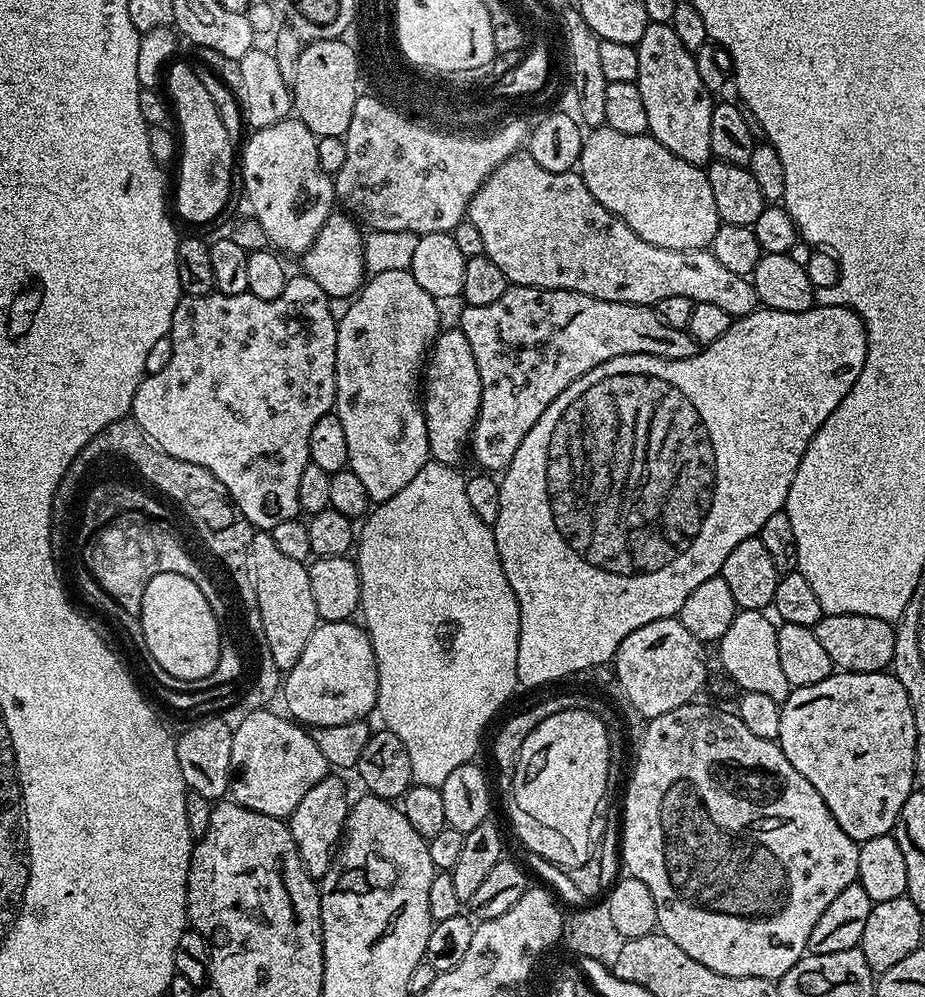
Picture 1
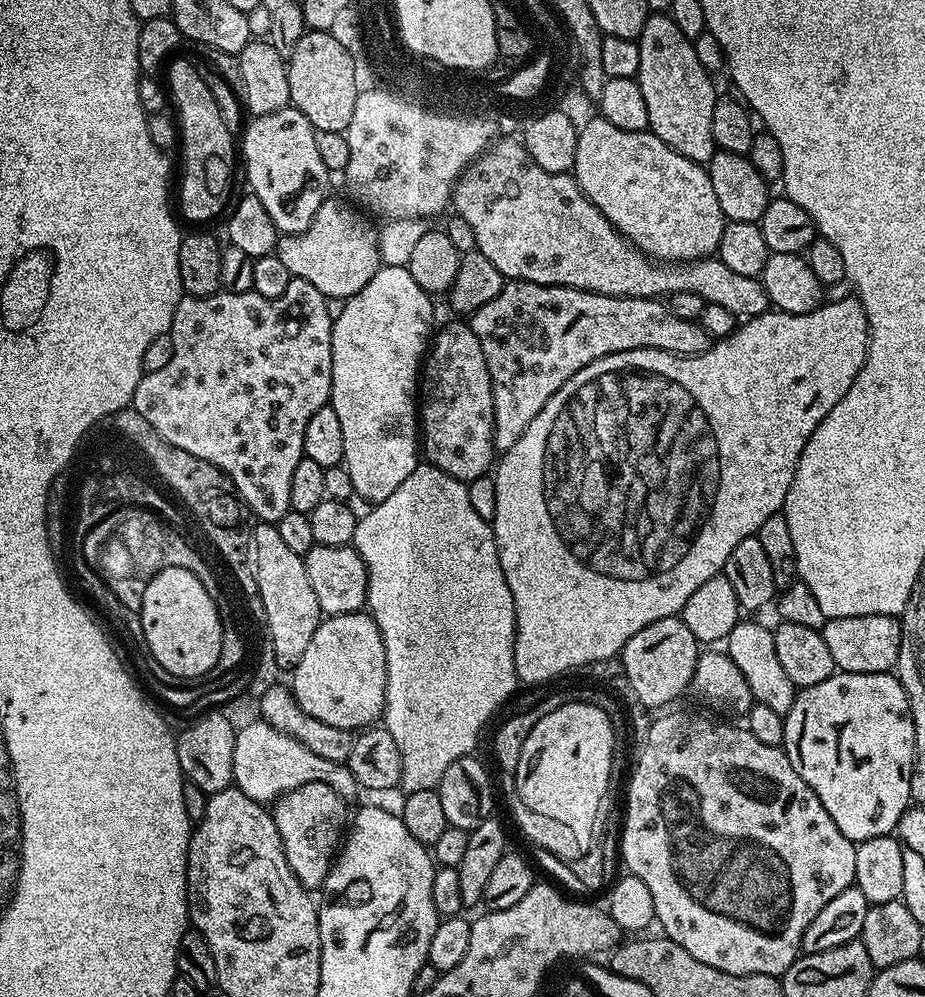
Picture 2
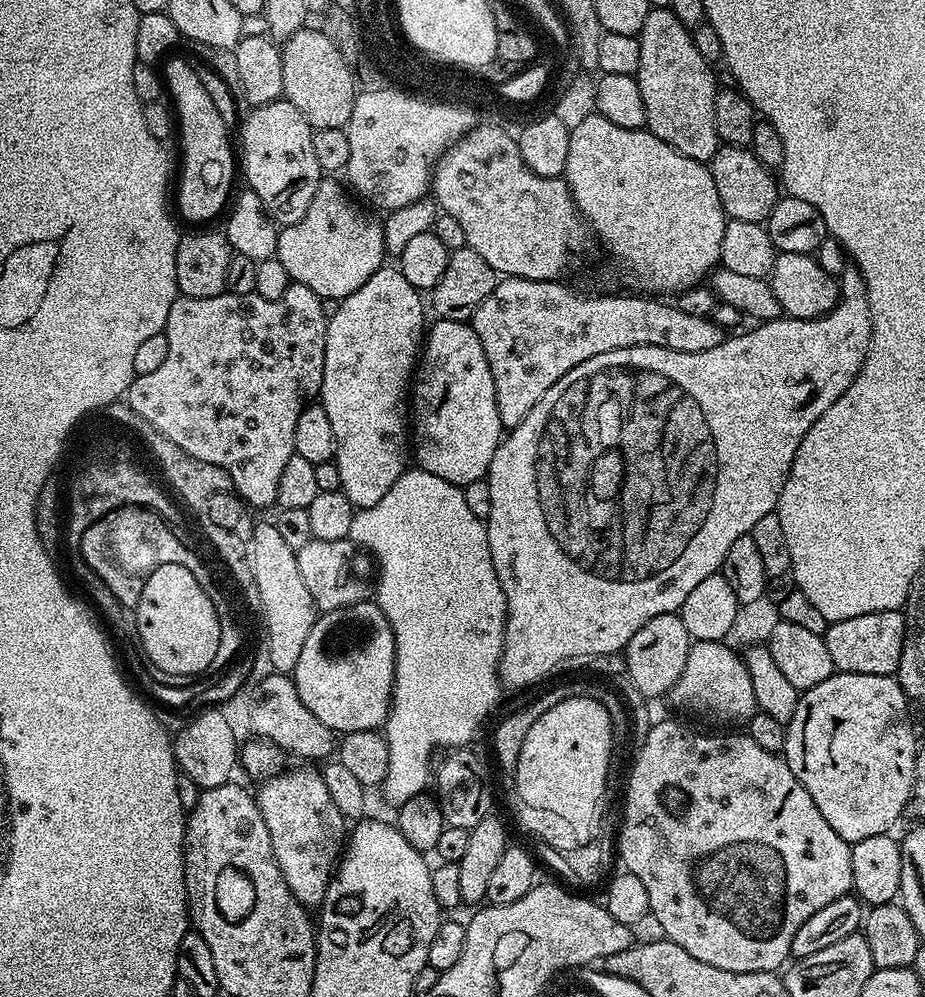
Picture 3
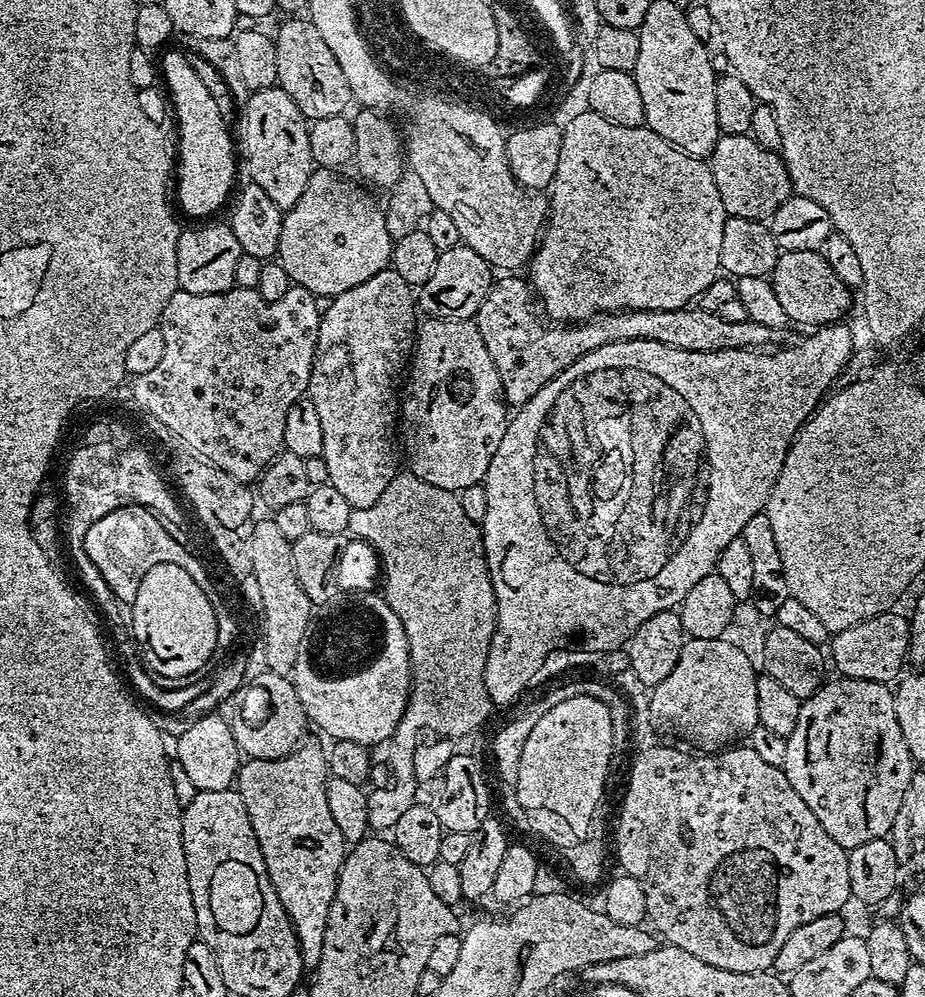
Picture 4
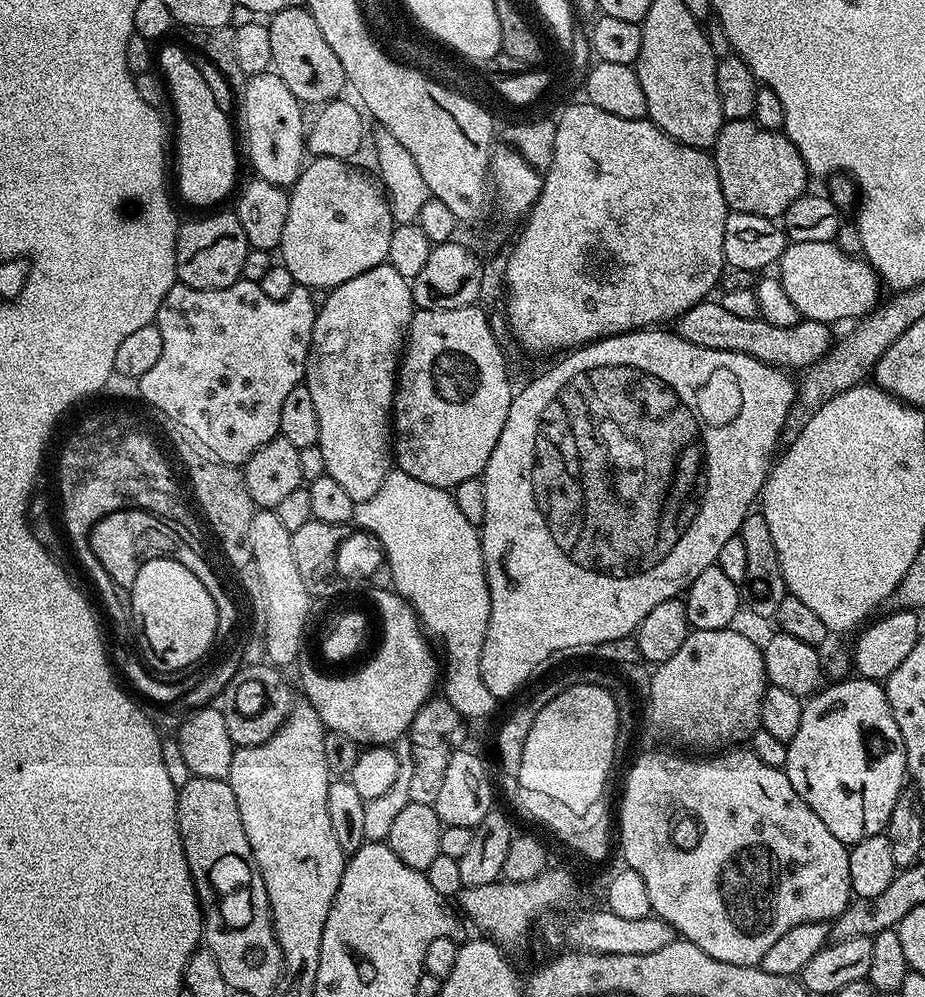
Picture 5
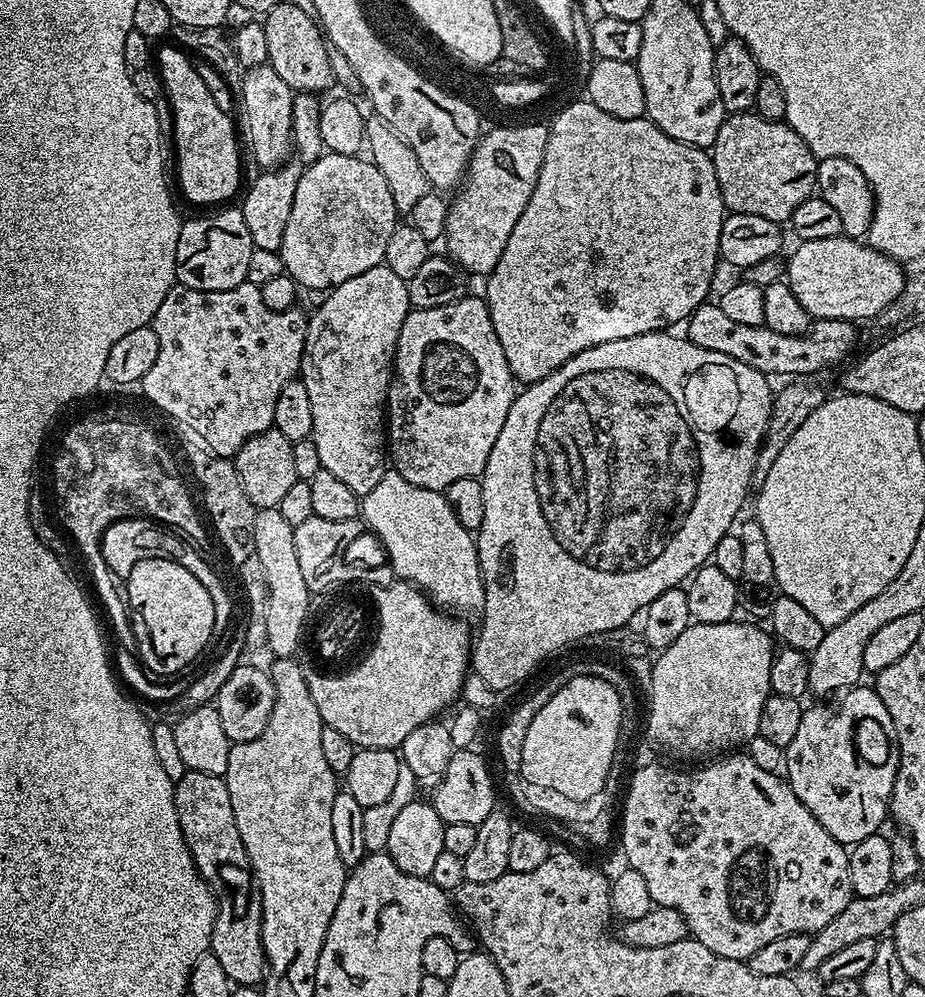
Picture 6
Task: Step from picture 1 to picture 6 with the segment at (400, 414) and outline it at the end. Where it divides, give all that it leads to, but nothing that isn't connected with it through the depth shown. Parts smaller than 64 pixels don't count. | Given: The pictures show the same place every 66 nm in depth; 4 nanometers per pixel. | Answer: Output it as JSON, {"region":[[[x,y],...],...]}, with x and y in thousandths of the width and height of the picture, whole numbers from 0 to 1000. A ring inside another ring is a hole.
{"region":[[[410,265],[387,275],[387,279],[370,283],[351,297],[355,298],[343,307],[342,314],[332,318],[329,358],[322,377],[335,398],[335,415],[339,418],[335,440],[344,447],[347,469],[392,499],[408,487],[417,472],[419,387],[426,376],[430,335],[435,335],[435,323],[439,323],[443,312],[441,286],[426,271]]]}

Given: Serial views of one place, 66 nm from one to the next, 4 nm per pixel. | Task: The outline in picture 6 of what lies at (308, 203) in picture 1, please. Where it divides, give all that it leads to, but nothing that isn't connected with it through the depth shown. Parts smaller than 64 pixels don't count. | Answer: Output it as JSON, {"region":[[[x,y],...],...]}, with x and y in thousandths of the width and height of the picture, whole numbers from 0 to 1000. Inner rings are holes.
{"region":[[[291,63],[280,64],[277,68],[267,69],[257,85],[257,108],[264,113],[257,116],[257,136],[263,147],[272,151],[272,156],[285,171],[293,171],[310,161],[316,152],[316,97],[318,90],[294,69]]]}

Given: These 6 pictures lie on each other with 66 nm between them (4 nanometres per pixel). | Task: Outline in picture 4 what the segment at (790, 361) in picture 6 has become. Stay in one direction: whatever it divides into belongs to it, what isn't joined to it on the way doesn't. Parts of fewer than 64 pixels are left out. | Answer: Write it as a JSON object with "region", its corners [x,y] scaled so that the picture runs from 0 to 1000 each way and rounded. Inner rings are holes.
{"region":[[[545,275],[545,277],[533,284],[532,289],[525,295],[525,299],[521,303],[521,307],[515,312],[512,323],[517,327],[517,335],[521,335],[521,343],[525,343],[525,351],[530,351],[530,359],[534,359],[534,367],[538,371],[538,379],[543,383],[543,391],[545,392],[545,400],[550,406],[561,407],[568,405],[573,398],[586,391],[586,387],[590,387],[590,383],[595,383],[608,371],[612,371],[612,367],[616,367],[625,359],[629,359],[638,351],[646,351],[656,345],[664,343],[677,343],[678,341],[706,341],[707,343],[716,343],[720,347],[729,347],[733,351],[746,351],[747,353],[775,353],[776,351],[789,351],[790,349],[812,349],[814,351],[826,351],[831,348],[830,345],[838,337],[841,337],[840,330],[832,327],[824,327],[814,321],[806,323],[785,323],[785,319],[781,319],[777,313],[765,313],[756,307],[745,307],[734,309],[733,311],[690,311],[689,309],[676,311],[672,313],[650,313],[640,317],[636,321],[626,323],[598,323],[588,316],[585,306],[582,304],[581,298],[577,296],[577,290],[570,280],[563,279],[558,275]]]}

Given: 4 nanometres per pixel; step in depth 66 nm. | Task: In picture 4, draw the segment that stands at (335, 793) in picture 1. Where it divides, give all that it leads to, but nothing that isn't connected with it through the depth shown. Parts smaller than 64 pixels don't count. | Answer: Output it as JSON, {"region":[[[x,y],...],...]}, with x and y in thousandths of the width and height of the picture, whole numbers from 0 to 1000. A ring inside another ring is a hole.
{"region":[[[324,753],[298,761],[269,761],[261,765],[253,786],[262,804],[266,804],[283,861],[292,877],[292,885],[297,889],[301,901],[316,923],[330,968],[339,969],[348,957],[352,925],[363,896],[363,883],[368,880],[368,871],[374,858],[374,844],[370,832],[365,832],[365,824],[361,824],[361,816],[357,816],[352,760],[345,756],[332,758]]]}

